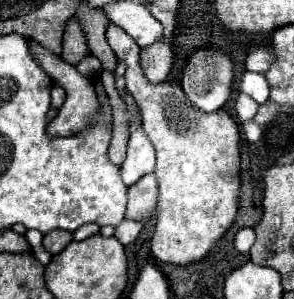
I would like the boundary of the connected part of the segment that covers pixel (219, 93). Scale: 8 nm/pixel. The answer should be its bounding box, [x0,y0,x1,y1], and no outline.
[181,50,233,112]

